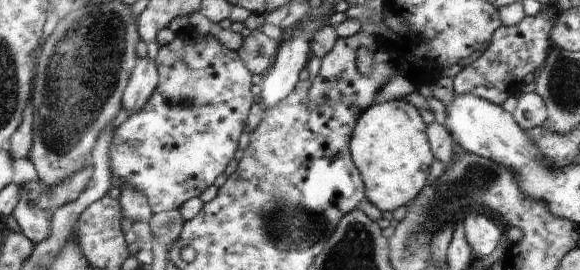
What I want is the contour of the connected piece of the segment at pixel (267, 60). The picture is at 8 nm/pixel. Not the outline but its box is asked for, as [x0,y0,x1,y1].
[237,30,281,75]

